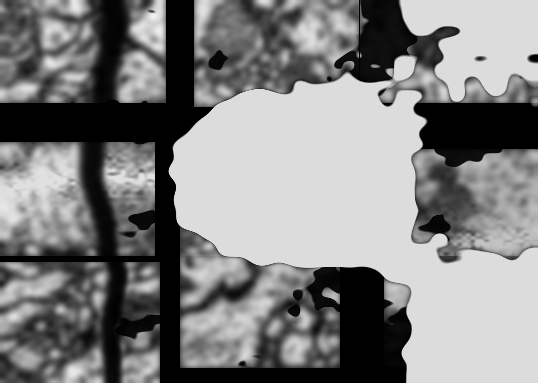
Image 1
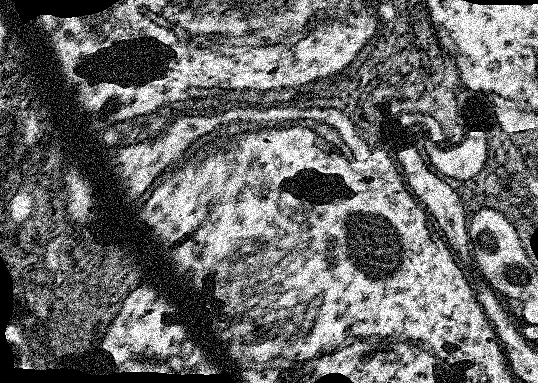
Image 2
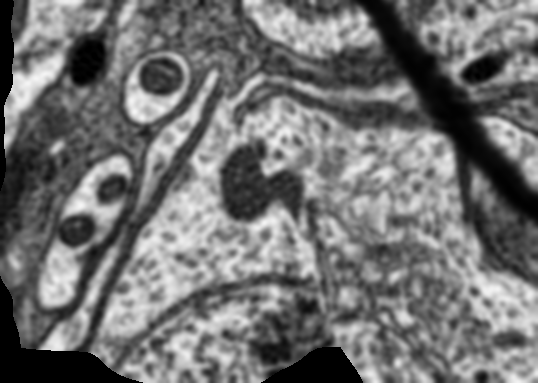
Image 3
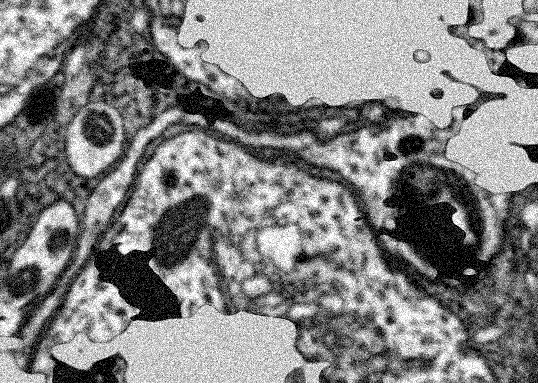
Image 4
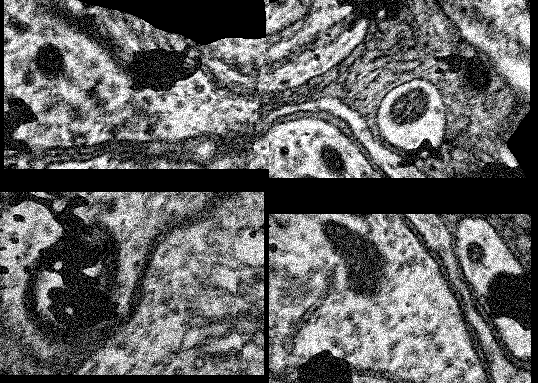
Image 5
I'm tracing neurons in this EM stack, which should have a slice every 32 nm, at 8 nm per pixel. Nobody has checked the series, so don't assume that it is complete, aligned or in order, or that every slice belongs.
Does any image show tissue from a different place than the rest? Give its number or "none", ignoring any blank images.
1

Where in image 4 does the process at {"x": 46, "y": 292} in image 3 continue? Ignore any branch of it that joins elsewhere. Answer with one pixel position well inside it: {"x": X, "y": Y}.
{"x": 37, "y": 263}

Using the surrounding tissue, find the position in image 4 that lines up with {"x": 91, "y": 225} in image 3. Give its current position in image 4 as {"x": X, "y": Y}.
{"x": 36, "y": 278}

